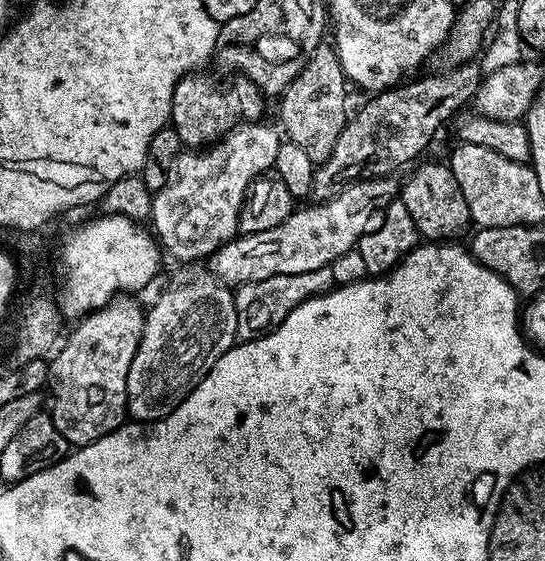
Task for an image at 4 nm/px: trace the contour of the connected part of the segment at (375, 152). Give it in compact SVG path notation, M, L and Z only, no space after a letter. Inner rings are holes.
M477 62L460 64L423 79L403 81L369 96L358 112L347 118L332 153L314 172L313 198L325 201L335 194L337 185L357 183L360 179L385 179L393 176L405 163L413 164L418 154L434 139L434 134L445 125L465 103L478 93L484 72Z

